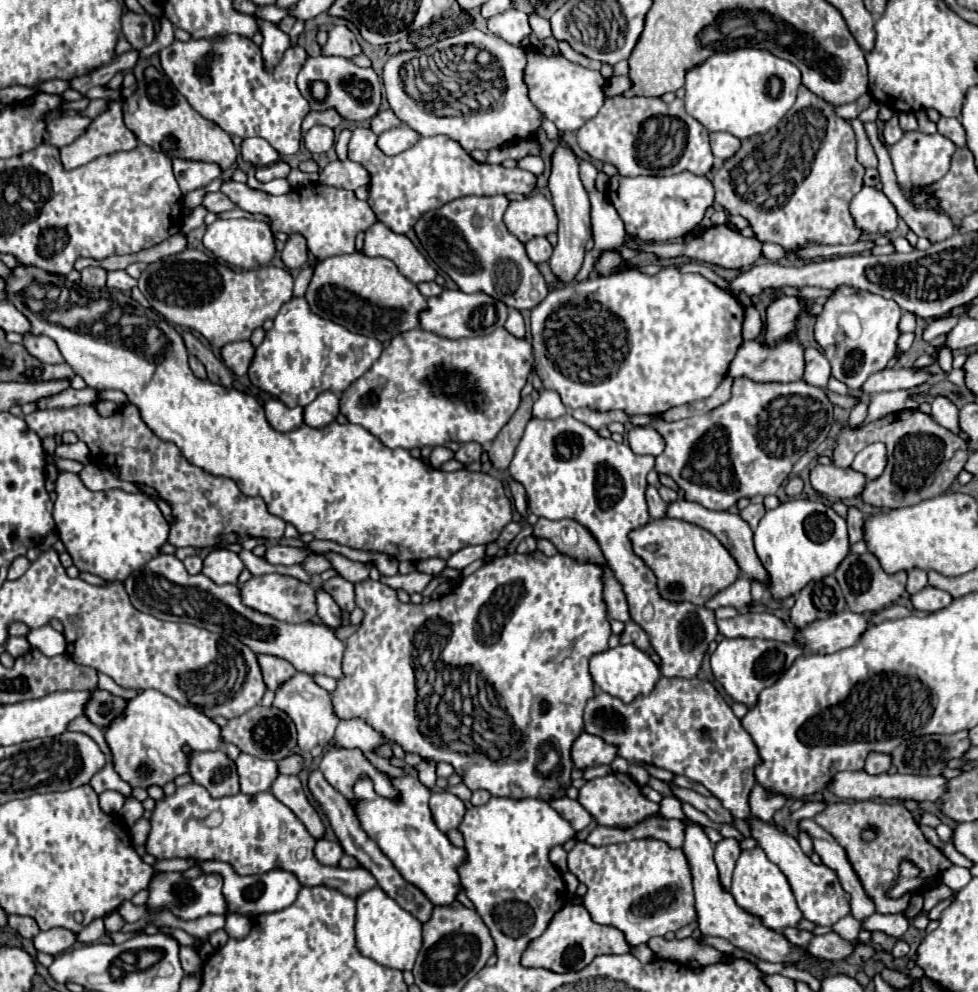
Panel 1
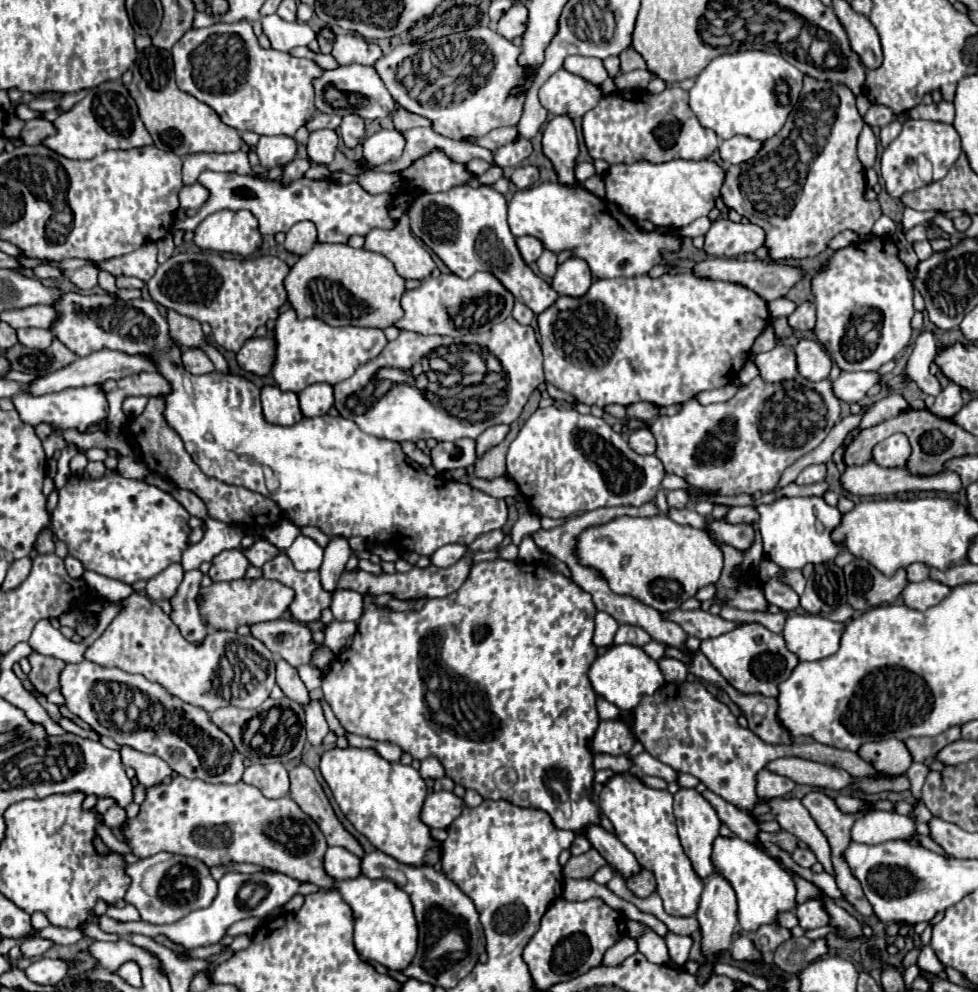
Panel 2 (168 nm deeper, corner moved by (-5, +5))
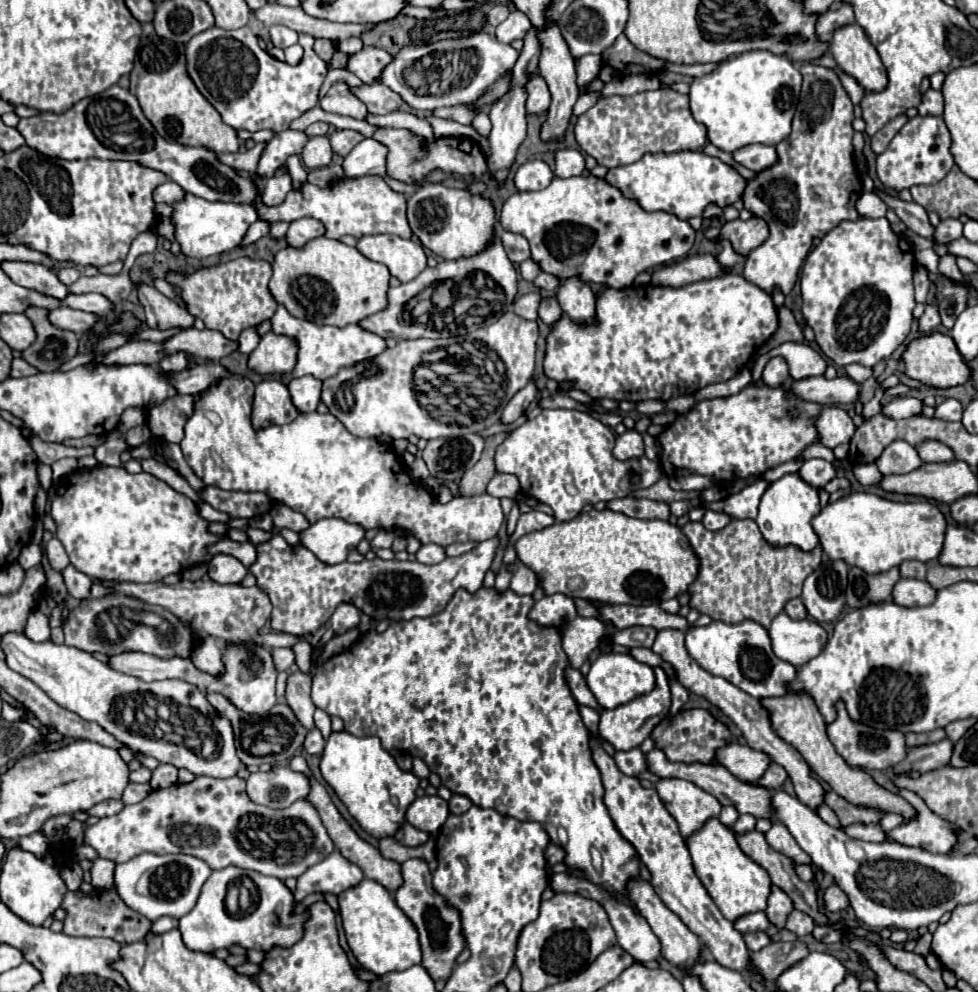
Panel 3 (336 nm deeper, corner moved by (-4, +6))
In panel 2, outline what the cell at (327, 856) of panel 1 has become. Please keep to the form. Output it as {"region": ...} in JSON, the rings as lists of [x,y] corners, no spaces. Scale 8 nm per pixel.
{"region":[[[328,847],[324,869],[338,881],[354,879],[360,875],[360,857],[346,851],[344,847]]]}

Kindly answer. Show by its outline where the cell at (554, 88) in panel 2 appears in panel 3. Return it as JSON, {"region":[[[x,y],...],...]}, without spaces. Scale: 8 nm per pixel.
{"region":[[[535,76],[525,84],[527,90],[527,114],[545,114],[549,104],[551,104],[551,94],[547,90],[547,84],[543,82],[543,78]]]}

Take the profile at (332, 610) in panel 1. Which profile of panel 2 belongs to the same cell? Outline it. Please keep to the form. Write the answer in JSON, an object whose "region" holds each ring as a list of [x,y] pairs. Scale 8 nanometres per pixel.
{"region":[[[332,537],[328,547],[324,549],[324,563],[320,567],[320,581],[326,591],[334,591],[340,575],[344,573],[344,565],[350,559],[352,549],[344,537]]]}

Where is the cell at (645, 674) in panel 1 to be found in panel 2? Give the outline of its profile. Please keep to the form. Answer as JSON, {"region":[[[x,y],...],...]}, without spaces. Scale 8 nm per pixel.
{"region":[[[612,645],[592,663],[588,677],[594,691],[622,711],[630,711],[632,707],[636,707],[636,703],[640,703],[642,695],[652,695],[660,685],[664,685],[664,675],[658,663],[636,645]]]}

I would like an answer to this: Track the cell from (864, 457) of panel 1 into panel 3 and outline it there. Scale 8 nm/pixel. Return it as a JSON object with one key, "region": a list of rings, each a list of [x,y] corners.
{"region":[[[893,442],[883,450],[883,454],[877,458],[875,464],[883,476],[891,476],[913,472],[923,462],[913,446],[909,446],[907,442]]]}

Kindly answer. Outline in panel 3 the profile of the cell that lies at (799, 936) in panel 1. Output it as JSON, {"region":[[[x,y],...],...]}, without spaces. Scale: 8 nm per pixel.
{"region":[[[751,932],[751,934],[745,934],[743,940],[745,940],[745,944],[747,944],[747,948],[749,948],[751,952],[757,952],[757,950],[761,950],[763,946],[771,944],[771,940],[769,940],[769,936],[767,936],[765,932]]]}

